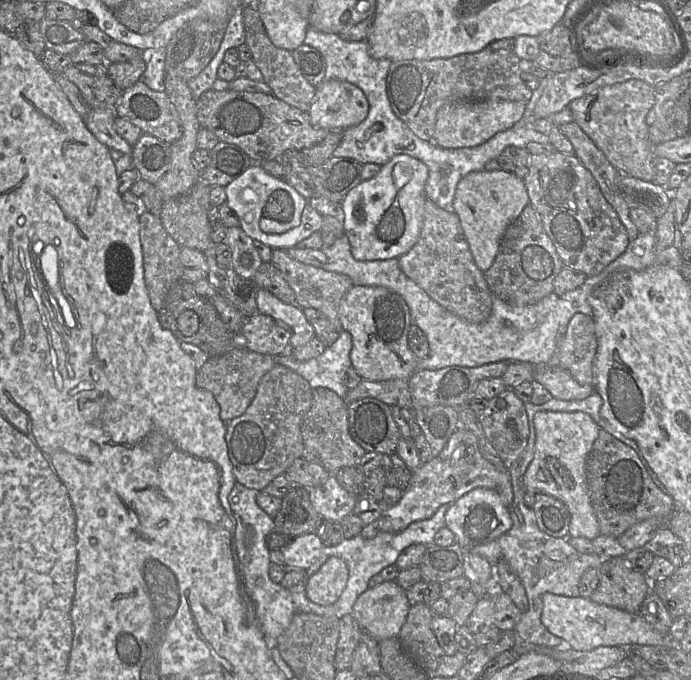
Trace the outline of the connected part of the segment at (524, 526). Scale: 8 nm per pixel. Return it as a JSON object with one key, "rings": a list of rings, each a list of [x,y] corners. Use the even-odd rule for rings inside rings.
{"rings":[[[594,391],[590,396],[581,400],[561,400],[552,398],[542,405],[533,404],[531,401],[525,403],[525,409],[528,416],[529,423],[529,438],[527,445],[519,457],[514,460],[507,469],[510,473],[512,488],[513,488],[513,502],[509,508],[513,525],[505,534],[501,535],[494,541],[487,544],[476,546],[470,549],[470,552],[480,555],[487,559],[491,564],[496,564],[499,560],[505,560],[513,572],[518,576],[522,582],[527,599],[528,609],[522,612],[519,622],[516,624],[514,631],[518,637],[520,647],[527,650],[527,647],[564,647],[564,641],[550,633],[541,622],[541,614],[543,610],[542,596],[545,593],[553,593],[556,595],[566,597],[578,597],[579,582],[584,572],[590,568],[598,569],[601,564],[611,557],[600,557],[593,554],[582,554],[573,548],[568,542],[567,538],[556,538],[541,531],[538,527],[533,507],[528,507],[524,502],[524,495],[526,486],[524,484],[524,476],[527,468],[534,458],[536,431],[534,425],[534,416],[539,411],[555,411],[555,412],[585,412],[597,423],[597,425],[614,436],[616,439],[622,441],[631,447],[642,461],[646,471],[651,477],[652,481],[657,481],[662,484],[656,475],[653,474],[647,460],[641,452],[638,444],[632,439],[627,438],[611,424],[604,420],[600,415],[602,406],[601,396]]]}

